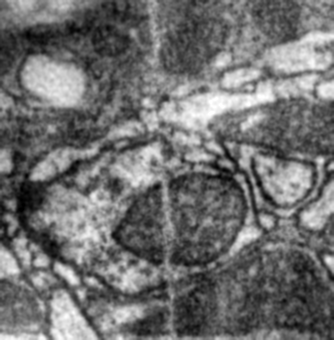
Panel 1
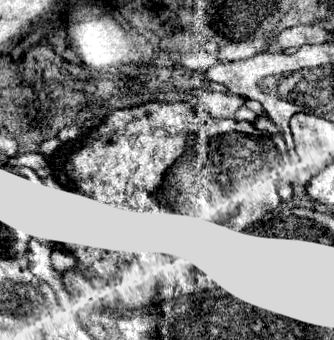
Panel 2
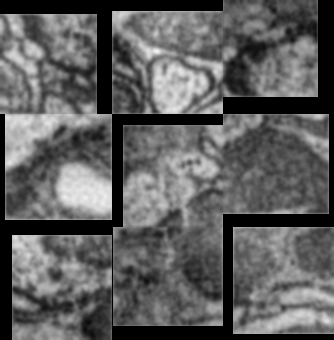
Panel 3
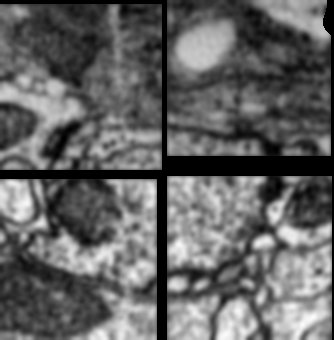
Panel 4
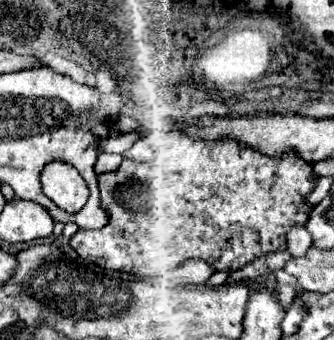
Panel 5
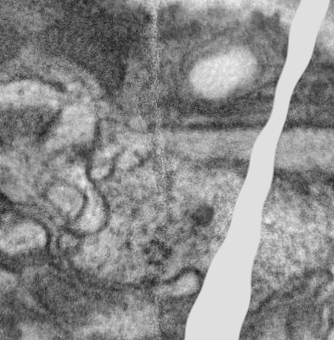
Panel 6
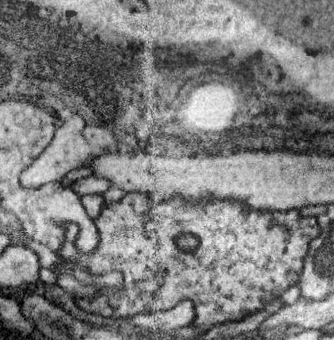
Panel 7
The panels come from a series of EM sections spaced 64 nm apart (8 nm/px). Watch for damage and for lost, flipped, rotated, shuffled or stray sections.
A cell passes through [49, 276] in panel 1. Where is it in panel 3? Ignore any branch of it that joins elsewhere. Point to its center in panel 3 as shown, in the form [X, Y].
[50, 72]

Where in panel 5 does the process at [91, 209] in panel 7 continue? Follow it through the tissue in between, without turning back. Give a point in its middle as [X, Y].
[106, 162]

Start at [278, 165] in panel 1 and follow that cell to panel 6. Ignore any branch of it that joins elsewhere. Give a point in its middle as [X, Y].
[65, 197]

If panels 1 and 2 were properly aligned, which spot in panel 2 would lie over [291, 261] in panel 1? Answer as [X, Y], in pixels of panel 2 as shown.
[307, 224]

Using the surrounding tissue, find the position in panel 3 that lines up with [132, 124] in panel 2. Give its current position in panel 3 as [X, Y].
[309, 40]

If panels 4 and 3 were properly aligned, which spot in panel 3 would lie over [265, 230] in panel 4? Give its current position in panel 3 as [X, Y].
[25, 42]

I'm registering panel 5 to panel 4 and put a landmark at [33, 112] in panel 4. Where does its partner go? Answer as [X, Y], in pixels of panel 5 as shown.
[80, 103]

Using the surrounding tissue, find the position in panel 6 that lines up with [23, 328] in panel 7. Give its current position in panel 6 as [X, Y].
[27, 302]

